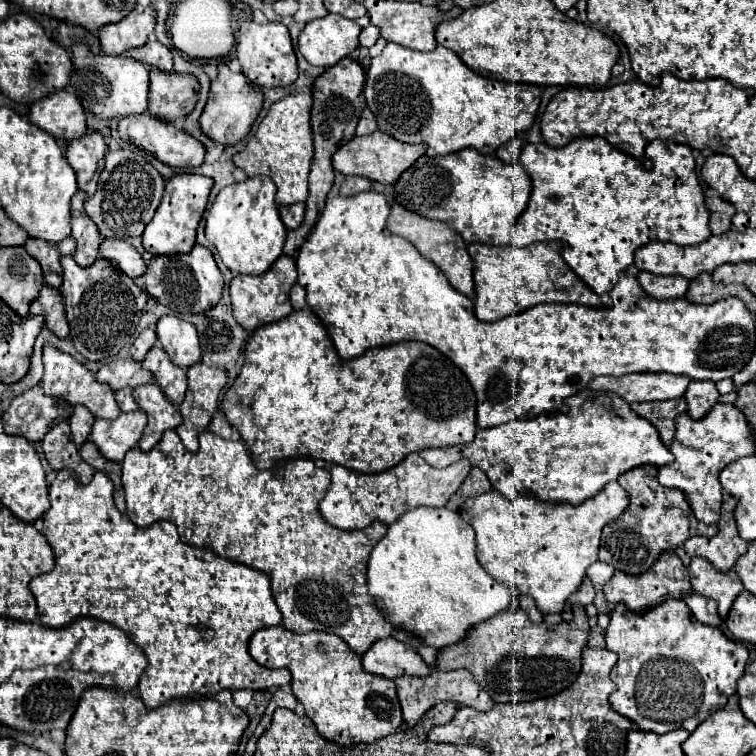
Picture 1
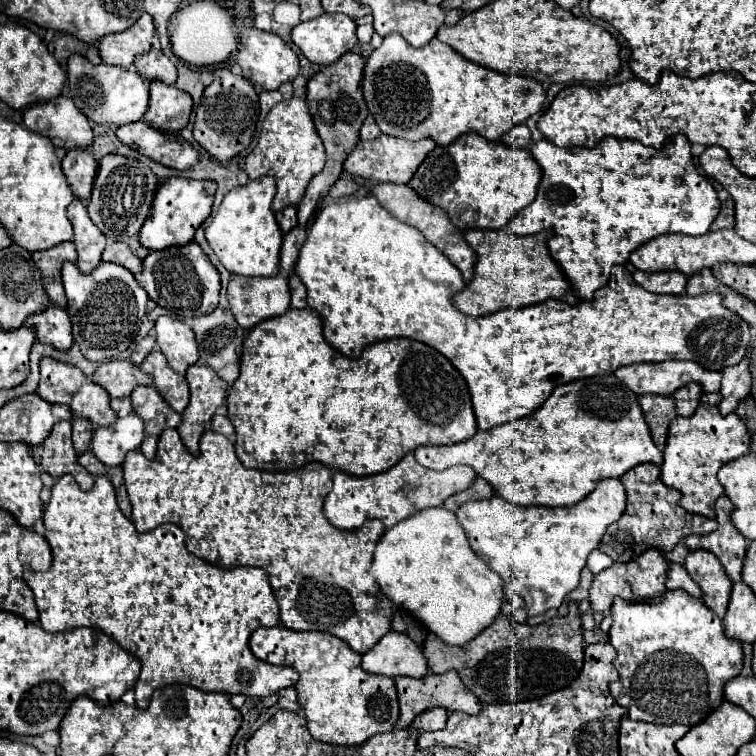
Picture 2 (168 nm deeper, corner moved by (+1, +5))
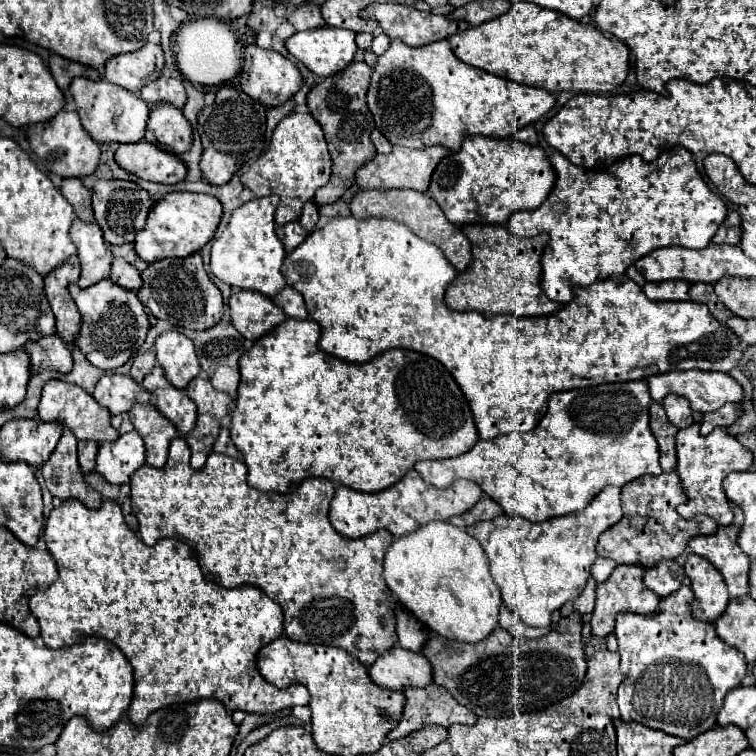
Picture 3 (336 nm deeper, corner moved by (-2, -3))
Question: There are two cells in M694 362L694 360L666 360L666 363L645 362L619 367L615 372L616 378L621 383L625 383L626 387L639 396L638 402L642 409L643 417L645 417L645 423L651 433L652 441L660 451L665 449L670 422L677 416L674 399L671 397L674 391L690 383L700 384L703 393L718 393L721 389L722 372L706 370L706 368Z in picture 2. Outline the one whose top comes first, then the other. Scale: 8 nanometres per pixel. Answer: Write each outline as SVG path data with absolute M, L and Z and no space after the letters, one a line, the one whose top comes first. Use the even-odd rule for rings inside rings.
M666 360L666 363L639 363L632 364L624 367L619 367L615 376L621 383L625 383L626 387L631 389L636 395L665 395L671 396L674 391L678 388L685 387L690 383L698 383L702 386L703 393L718 393L721 389L722 372L706 370L706 368L701 367L698 363L691 361L670 361Z
M645 394L638 397L645 423L656 447L663 451L667 443L670 422L677 416L671 396Z

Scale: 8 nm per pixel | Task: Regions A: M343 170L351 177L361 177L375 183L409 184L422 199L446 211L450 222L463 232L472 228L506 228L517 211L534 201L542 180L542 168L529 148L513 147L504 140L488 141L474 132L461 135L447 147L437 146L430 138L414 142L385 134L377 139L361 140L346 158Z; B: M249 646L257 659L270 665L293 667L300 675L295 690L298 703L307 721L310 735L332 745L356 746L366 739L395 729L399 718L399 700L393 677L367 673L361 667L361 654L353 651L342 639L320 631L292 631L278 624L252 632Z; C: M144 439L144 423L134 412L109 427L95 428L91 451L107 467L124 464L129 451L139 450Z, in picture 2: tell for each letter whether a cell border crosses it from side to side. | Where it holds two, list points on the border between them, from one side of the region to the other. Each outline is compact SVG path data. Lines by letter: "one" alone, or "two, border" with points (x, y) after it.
A: two, border (436, 145), (417, 167), (409, 183)
B: one
C: one

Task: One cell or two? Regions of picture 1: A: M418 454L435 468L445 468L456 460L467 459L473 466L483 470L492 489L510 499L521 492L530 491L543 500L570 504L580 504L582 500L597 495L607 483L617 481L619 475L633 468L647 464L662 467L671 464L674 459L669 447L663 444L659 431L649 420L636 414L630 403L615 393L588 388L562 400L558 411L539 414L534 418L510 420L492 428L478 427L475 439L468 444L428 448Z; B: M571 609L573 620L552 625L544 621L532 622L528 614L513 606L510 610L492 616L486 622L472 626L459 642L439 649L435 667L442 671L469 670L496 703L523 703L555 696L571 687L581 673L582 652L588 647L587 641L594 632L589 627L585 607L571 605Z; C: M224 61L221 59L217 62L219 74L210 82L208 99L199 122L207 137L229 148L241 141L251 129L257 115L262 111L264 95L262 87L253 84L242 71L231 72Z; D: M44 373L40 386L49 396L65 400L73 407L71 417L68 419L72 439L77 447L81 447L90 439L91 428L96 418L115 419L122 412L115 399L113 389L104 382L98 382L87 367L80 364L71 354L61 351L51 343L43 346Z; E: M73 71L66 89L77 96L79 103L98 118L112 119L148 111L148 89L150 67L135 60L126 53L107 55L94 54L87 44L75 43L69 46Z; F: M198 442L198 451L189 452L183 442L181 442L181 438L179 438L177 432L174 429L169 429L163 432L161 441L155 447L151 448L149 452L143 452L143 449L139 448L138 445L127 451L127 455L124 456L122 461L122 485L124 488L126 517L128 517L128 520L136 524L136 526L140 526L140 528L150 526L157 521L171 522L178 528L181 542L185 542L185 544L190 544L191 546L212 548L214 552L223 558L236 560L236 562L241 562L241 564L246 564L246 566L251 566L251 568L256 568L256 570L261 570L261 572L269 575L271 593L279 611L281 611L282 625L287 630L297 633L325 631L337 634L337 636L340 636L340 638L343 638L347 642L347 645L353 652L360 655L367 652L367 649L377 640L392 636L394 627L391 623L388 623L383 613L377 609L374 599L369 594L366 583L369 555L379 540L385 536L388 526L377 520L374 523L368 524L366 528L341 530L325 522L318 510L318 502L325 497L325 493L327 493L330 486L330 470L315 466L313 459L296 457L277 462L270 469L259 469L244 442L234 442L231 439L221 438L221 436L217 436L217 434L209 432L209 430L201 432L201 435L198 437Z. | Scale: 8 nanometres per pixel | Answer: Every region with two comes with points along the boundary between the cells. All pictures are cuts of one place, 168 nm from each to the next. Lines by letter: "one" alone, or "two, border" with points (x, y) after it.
A: one
B: one
C: one
D: two, border (73, 407), (76, 404), (82, 404), (96, 417)
E: one
F: one

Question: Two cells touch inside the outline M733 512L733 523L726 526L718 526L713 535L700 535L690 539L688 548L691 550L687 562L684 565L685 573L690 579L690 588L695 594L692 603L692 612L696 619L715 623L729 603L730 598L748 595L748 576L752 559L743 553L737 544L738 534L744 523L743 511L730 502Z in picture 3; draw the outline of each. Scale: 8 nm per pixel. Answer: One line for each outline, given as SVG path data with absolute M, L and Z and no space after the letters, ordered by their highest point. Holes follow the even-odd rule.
M730 502L730 508L734 515L733 523L718 526L717 532L713 532L713 535L700 535L697 538L690 539L688 548L694 555L705 557L712 565L717 567L727 586L728 595L730 598L737 598L748 595L748 576L752 559L745 555L739 544L737 544L738 534L744 523L743 511L732 502Z
M693 553L687 558L684 568L690 579L690 588L695 594L691 607L694 617L715 623L723 615L730 600L721 573L705 557Z

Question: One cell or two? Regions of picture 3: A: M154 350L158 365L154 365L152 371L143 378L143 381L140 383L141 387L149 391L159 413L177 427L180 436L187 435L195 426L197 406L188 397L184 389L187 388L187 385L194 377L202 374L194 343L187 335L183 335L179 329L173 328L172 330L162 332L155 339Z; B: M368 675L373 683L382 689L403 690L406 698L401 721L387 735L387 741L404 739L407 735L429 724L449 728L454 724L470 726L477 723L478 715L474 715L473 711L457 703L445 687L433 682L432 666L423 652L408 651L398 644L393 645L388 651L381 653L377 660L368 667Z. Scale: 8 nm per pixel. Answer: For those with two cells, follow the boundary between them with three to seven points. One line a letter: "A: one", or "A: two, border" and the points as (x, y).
A: two, border (158, 364), (164, 376), (173, 385), (183, 390)
B: two, border (432, 682), (419, 687), (404, 686), (401, 689)

